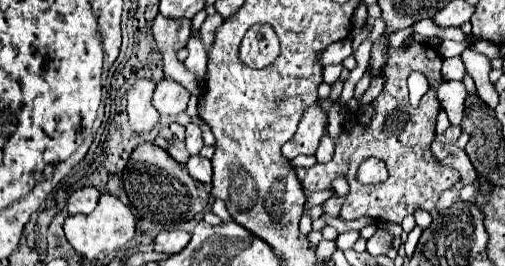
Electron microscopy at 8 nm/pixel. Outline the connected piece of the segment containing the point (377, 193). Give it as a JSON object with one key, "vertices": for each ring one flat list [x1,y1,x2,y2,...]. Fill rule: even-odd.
{"vertices":[[407,38,403,46,389,48,387,64,381,70,381,76,385,76,385,88,375,100,375,112,369,124,363,126,363,132,341,132,331,162,315,164,311,168,295,168,295,172,297,178,301,180,305,194,316,190,333,190,335,176,345,178,349,182,349,194,345,196,345,202,341,206,343,220,357,220,363,216,371,216,381,222,401,224,403,218,413,214,417,208,433,212,439,196,457,182,457,172,449,166,439,164,429,150,435,136,435,118,441,110,435,94,435,88,439,86,439,82,443,82,441,56,433,46],[413,70,425,74,431,86,429,92,421,98,417,108,409,104,409,92,407,92,407,76],[371,156,381,158,387,164,389,178,383,184,365,186,357,182,357,168,363,160]]}

